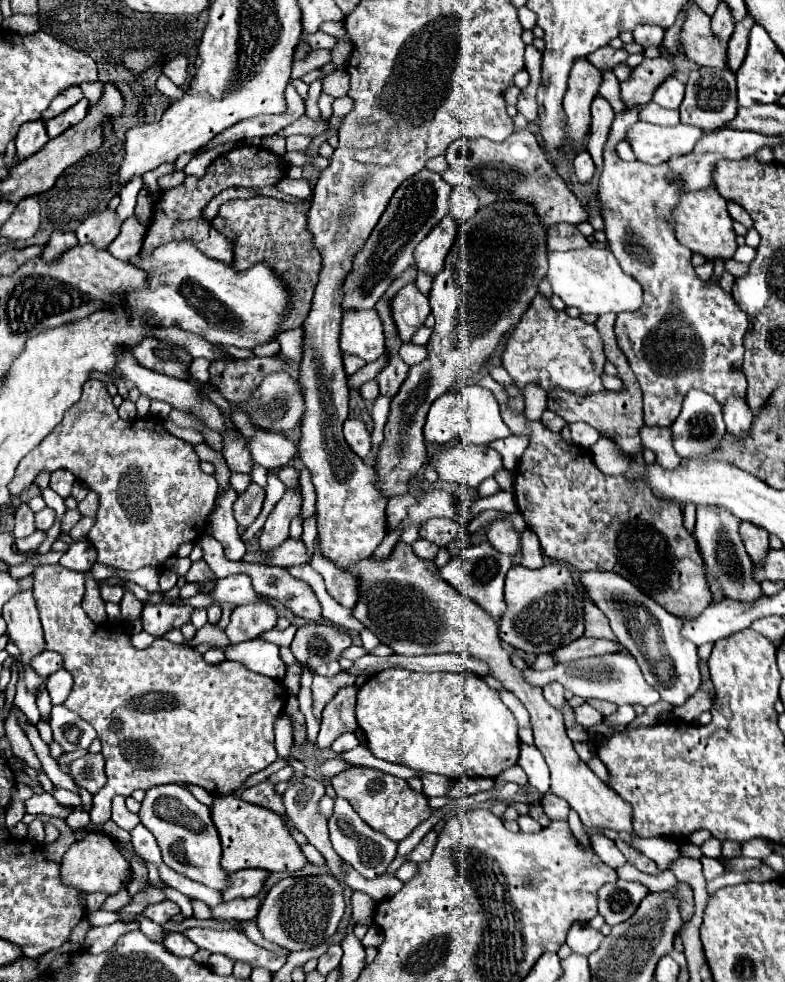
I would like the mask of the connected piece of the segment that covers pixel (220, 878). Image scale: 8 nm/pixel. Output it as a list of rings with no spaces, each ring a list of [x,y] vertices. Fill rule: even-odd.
[[[165,784],[165,786],[157,786],[157,788],[147,790],[145,800],[141,802],[139,818],[141,818],[141,824],[155,836],[155,840],[163,852],[163,862],[169,868],[218,891],[223,890],[228,885],[229,875],[221,868],[221,838],[219,838],[219,832],[211,820],[209,806],[195,800],[187,788],[177,786],[177,784]]]

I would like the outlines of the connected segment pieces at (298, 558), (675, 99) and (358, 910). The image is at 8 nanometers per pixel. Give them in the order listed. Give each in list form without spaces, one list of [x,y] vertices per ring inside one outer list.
[[[287,538],[277,550],[271,552],[269,560],[265,564],[271,566],[305,566],[309,564],[309,554],[307,554],[307,546],[305,542],[299,538]]]
[[[669,76],[653,94],[653,102],[657,102],[663,108],[669,110],[677,110],[681,100],[683,100],[683,92],[685,92],[685,84],[681,84],[675,76]]]
[[[353,892],[351,896],[351,904],[353,904],[353,922],[357,926],[363,926],[367,922],[371,922],[373,912],[375,912],[375,900],[365,896],[365,892]]]

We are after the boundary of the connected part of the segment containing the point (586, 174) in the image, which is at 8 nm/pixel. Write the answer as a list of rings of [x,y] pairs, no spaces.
[[[581,150],[573,160],[573,168],[575,168],[579,182],[589,182],[593,178],[593,172],[595,172],[595,164],[591,160],[591,154],[587,150]]]

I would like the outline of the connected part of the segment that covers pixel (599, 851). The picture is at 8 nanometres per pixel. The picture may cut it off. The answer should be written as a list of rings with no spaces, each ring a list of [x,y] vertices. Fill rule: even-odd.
[[[599,832],[591,834],[591,848],[601,858],[601,862],[605,862],[611,868],[619,868],[625,864],[625,856],[619,852],[615,842]]]

